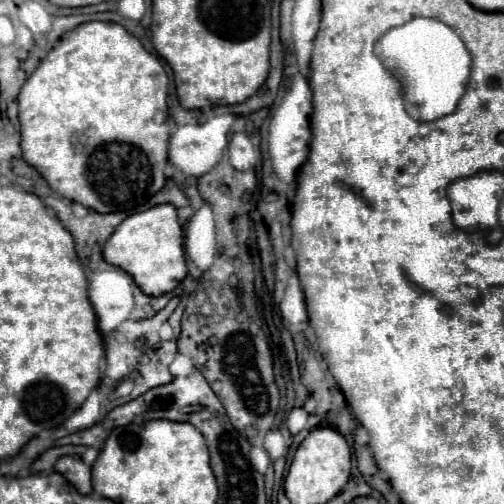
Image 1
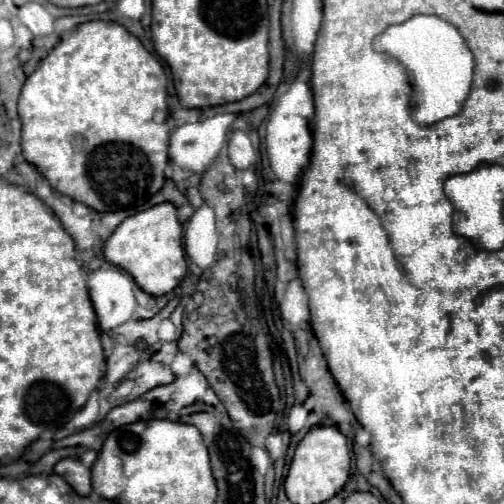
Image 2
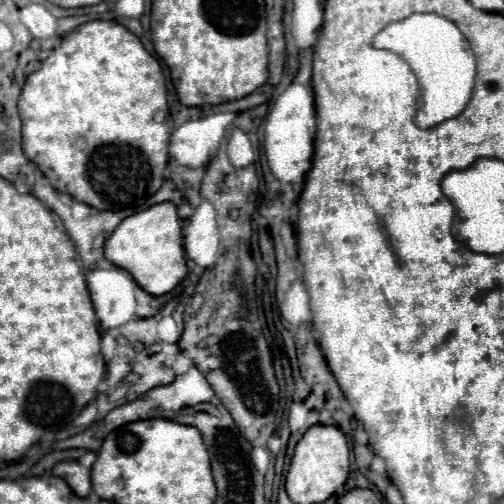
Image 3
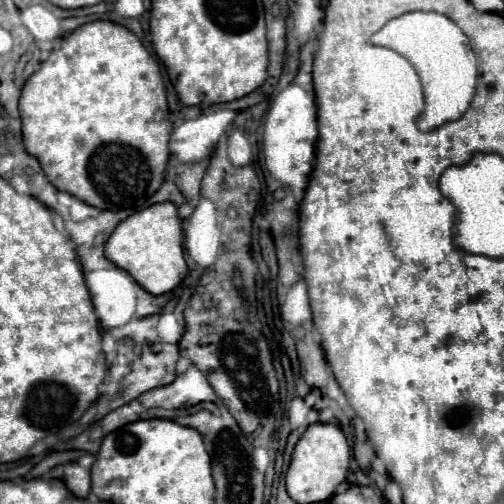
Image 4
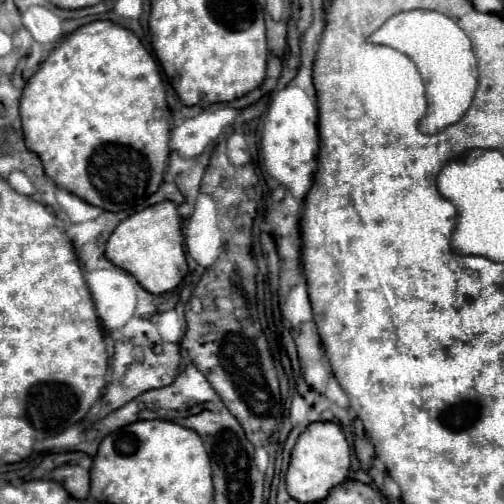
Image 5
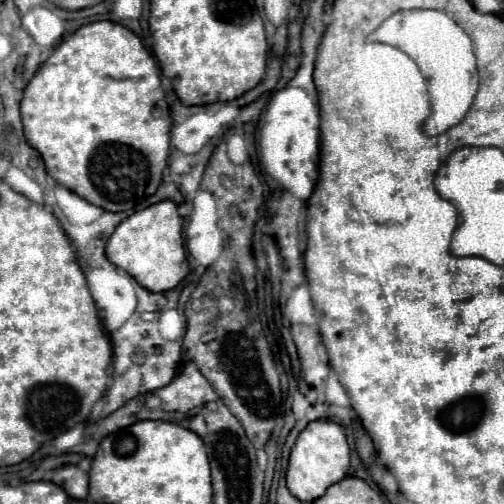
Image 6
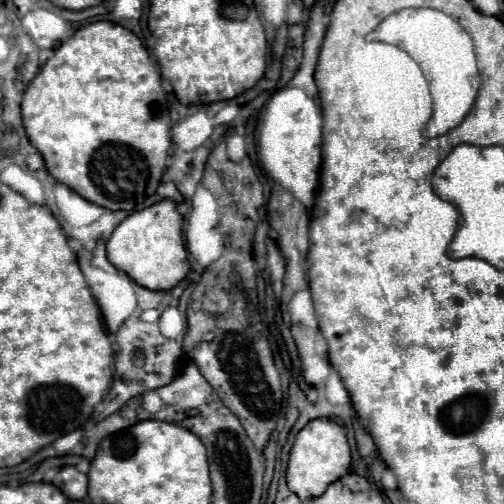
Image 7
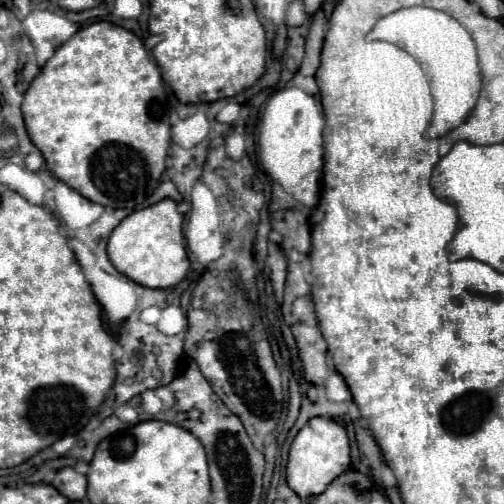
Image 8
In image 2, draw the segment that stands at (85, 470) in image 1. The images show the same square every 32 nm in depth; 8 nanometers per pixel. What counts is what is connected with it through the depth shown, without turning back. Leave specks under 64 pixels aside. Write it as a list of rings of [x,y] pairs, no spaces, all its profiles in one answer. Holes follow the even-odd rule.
[[[64,458],[54,466],[54,474],[60,474],[76,494],[88,496],[92,492],[90,488],[90,468],[86,468],[80,460],[76,458]]]

